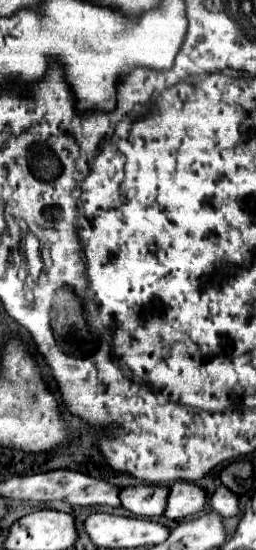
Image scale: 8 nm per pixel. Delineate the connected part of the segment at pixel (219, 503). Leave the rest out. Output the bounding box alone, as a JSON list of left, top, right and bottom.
[210,486,238,518]

